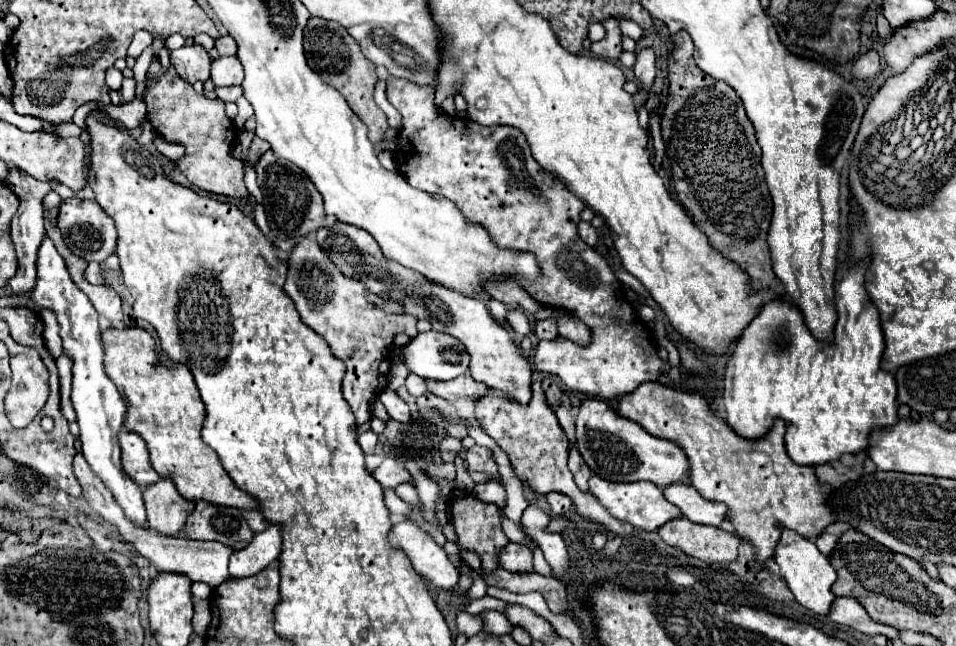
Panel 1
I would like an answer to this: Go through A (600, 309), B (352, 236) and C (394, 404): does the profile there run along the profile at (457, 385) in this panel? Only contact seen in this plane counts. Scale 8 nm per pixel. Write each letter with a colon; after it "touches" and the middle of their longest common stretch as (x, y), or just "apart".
A: apart
B: touches (481, 382)
C: apart

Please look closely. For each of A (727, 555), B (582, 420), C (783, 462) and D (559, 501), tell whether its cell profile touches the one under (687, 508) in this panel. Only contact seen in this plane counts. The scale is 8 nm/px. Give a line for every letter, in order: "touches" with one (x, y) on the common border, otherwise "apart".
A: touches (701, 523)
B: touches (674, 482)
C: touches (710, 499)
D: apart

